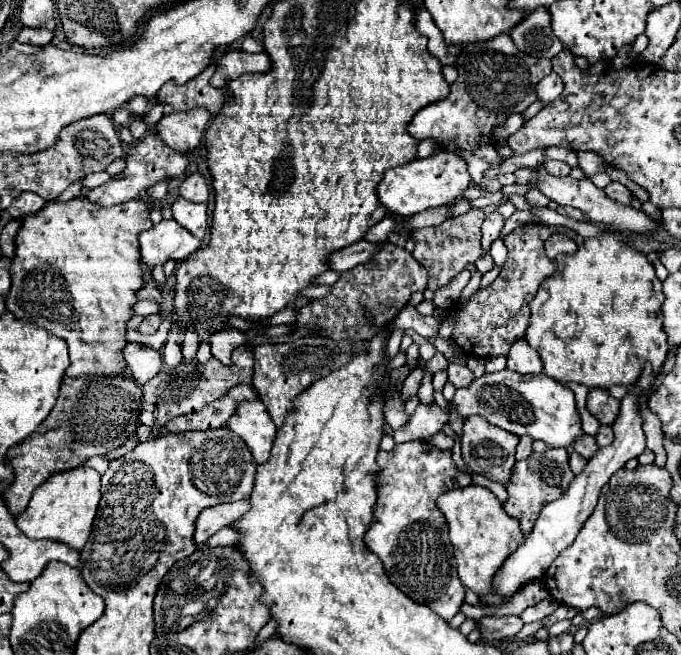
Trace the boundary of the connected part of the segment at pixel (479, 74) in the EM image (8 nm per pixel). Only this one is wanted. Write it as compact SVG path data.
M505 33L491 41L463 45L455 59L455 69L459 75L449 95L419 109L407 129L419 141L427 137L437 139L445 151L457 151L461 147L477 153L491 139L495 125L501 125L511 113L523 113L537 99L535 87L551 73L551 61L519 51Z

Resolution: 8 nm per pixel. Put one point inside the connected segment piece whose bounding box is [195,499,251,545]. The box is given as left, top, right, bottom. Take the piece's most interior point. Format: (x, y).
(210, 522)

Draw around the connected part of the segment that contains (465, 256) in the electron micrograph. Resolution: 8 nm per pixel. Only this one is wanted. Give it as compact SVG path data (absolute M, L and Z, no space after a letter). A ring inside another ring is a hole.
M473 209L465 215L451 217L443 221L437 227L425 227L425 229L413 229L413 241L415 241L415 251L413 257L429 267L429 277L431 285L445 287L449 285L455 275L465 269L469 263L475 263L481 257L481 223L485 219L485 213L481 209Z

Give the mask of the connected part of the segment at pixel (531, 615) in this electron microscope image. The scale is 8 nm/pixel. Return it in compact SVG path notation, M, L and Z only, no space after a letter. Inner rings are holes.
M549 597L549 599L543 599L543 601L539 601L539 603L531 605L531 607L527 607L527 609L521 613L521 619L523 619L525 623L541 621L543 617L551 615L557 607L559 607L559 603L557 603L557 601L553 601L553 599Z

